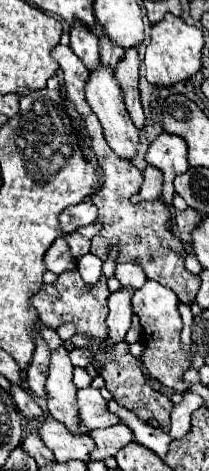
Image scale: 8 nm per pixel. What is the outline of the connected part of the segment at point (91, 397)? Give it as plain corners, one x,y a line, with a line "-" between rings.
93,387
79,389
77,399
79,399
79,415
85,429
103,429
121,423
117,415
107,411
107,401
101,397
99,389

